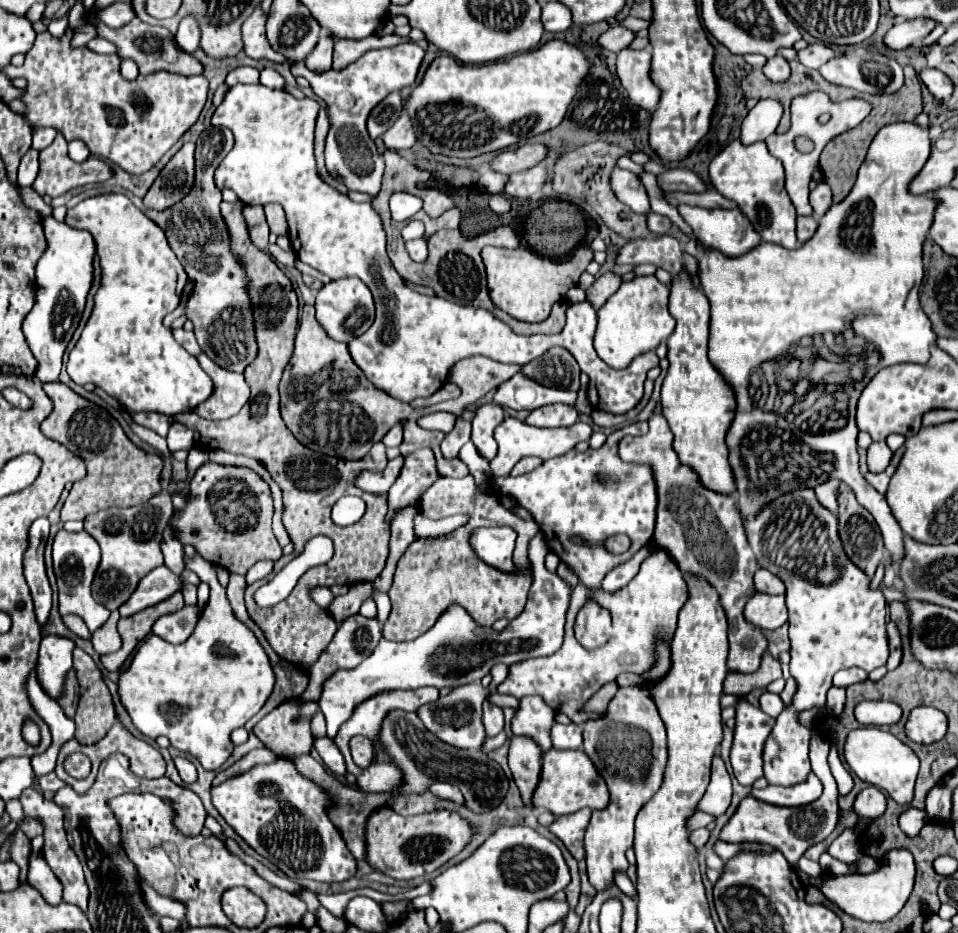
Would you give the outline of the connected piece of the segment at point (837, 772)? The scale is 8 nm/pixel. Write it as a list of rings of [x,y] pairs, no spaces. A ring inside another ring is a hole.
[[[830,738],[828,763],[830,764],[832,775],[836,780],[839,794],[843,796],[848,794],[854,787],[854,781],[839,759],[836,740],[834,738]]]

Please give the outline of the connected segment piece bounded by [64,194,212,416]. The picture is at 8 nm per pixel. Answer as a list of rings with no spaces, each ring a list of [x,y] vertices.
[[[102,194],[88,198],[68,210],[64,222],[70,228],[86,230],[94,236],[96,254],[100,258],[102,280],[94,296],[92,314],[82,330],[80,340],[70,352],[68,376],[76,384],[92,382],[108,396],[116,398],[128,412],[160,412],[176,416],[194,410],[212,394],[210,376],[198,366],[196,358],[184,352],[184,348],[172,338],[170,328],[164,328],[162,320],[180,304],[180,296],[186,284],[186,272],[176,254],[166,242],[164,232],[144,216],[124,194]]]

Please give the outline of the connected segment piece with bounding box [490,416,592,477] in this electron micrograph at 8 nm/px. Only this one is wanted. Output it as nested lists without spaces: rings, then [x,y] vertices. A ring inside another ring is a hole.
[[[506,416],[504,422],[498,424],[494,432],[496,442],[498,442],[498,451],[490,461],[491,472],[495,476],[507,477],[520,458],[524,456],[538,456],[542,460],[556,458],[572,450],[578,442],[588,440],[590,434],[592,434],[592,428],[584,422],[576,422],[574,426],[568,426],[568,428],[536,428],[536,426],[528,426],[526,422],[520,422],[518,418]]]

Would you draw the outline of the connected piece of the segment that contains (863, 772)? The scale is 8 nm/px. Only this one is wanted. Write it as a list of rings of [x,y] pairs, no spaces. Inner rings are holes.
[[[860,728],[852,730],[844,744],[844,758],[850,770],[866,784],[872,784],[884,792],[888,792],[896,802],[904,804],[912,800],[914,782],[918,776],[918,758],[910,746],[900,742],[890,732],[878,728]]]

